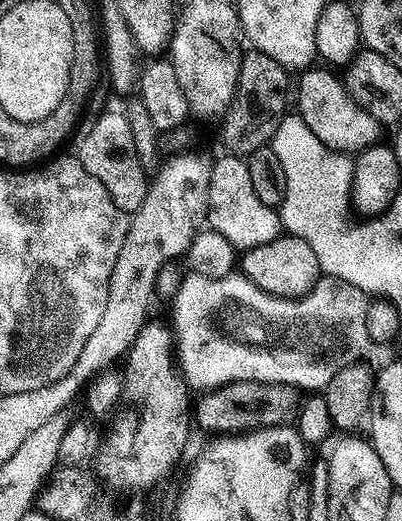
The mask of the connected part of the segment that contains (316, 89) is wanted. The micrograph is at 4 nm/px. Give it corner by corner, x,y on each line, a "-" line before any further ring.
311,66
301,73
302,76
296,80
296,92
298,88
297,115
302,117
303,122
334,152
357,154
365,148
373,148
379,143
381,132
384,132
383,125
368,114
358,103
346,92
345,83
333,76
331,69
326,66

